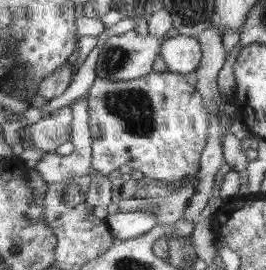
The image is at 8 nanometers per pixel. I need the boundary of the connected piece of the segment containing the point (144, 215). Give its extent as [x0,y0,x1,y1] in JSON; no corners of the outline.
[105,210,158,240]

